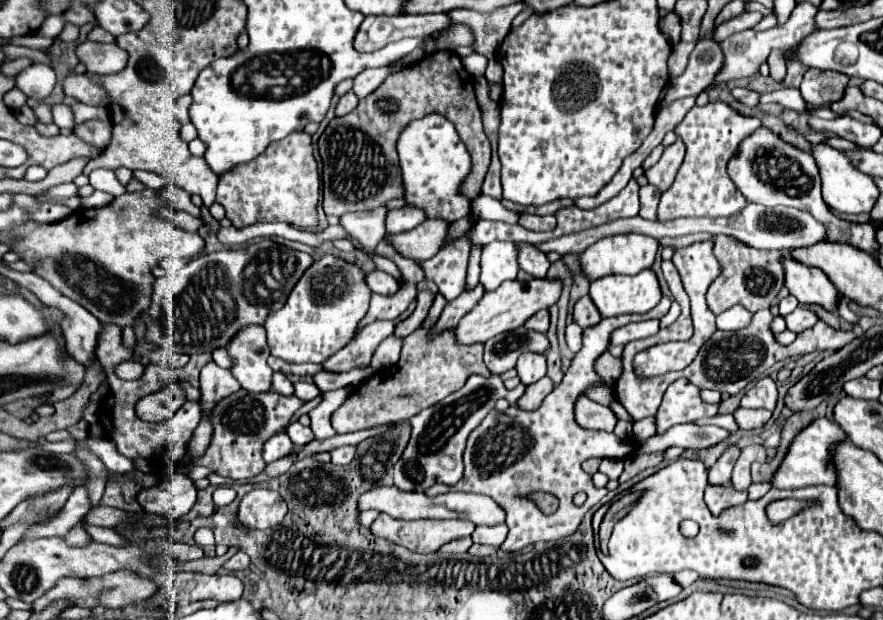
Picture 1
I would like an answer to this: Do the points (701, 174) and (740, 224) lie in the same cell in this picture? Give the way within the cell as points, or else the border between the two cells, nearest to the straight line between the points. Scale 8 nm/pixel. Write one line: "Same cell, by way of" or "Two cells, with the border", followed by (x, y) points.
Two cells, with the border (668, 220), (674, 220), (675, 217), (706, 217), (716, 219), (735, 216), (738, 212), (743, 212), (749, 203)

